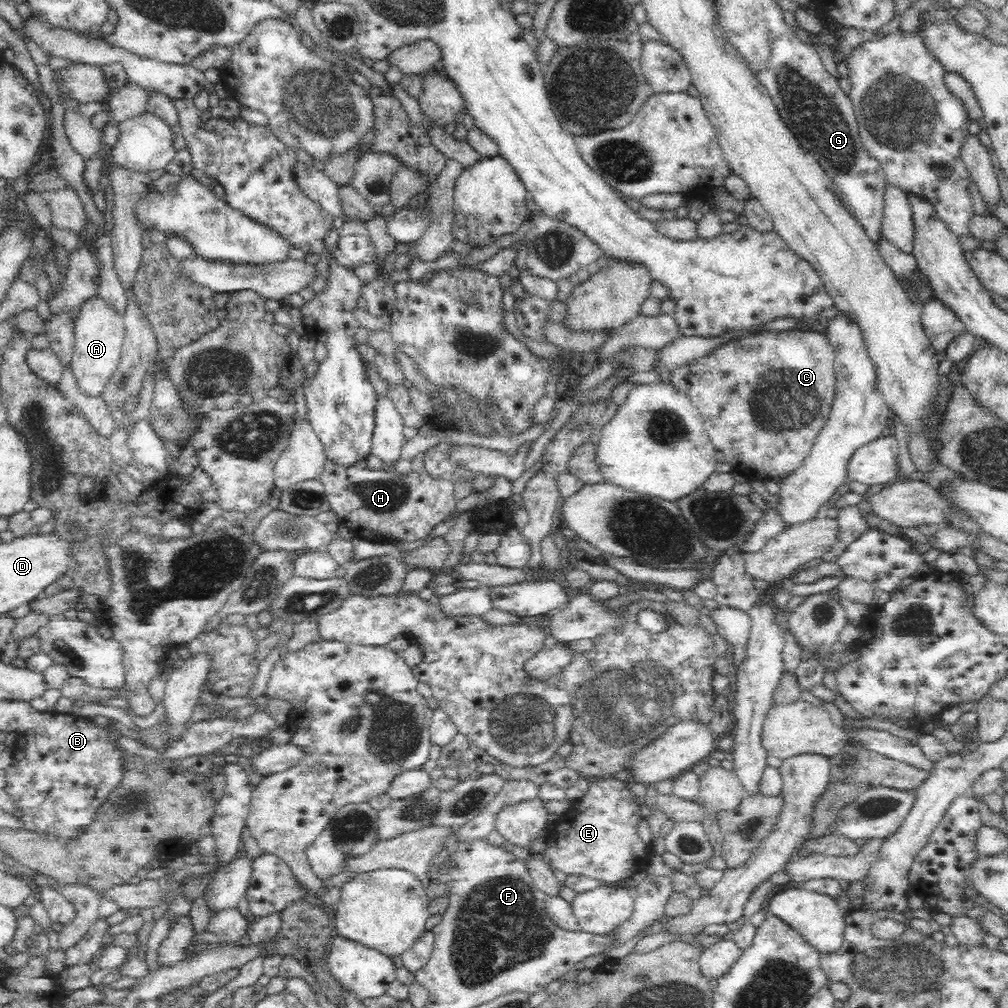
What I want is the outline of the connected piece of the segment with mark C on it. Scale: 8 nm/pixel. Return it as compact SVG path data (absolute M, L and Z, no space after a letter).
M822 329L818 332L800 332L800 330L792 330L790 332L766 332L764 334L754 334L754 336L744 336L740 340L732 340L724 346L718 346L716 350L706 354L697 360L690 361L684 366L678 366L666 373L665 378L672 383L680 392L683 392L703 418L705 431L710 437L710 442L715 448L715 457L720 462L731 464L734 472L740 475L742 479L766 480L776 478L784 478L791 472L803 465L804 459L810 454L810 450L814 446L820 431L824 429L831 410L832 400L835 394L835 366L831 347L828 345Z

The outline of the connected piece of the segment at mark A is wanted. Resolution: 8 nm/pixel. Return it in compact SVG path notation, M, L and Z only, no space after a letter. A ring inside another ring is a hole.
M94 296L81 305L80 314L74 326L74 337L76 340L70 367L78 389L90 397L100 397L113 372L122 362L122 346L125 338L123 316L119 316L106 305L106 302Z

